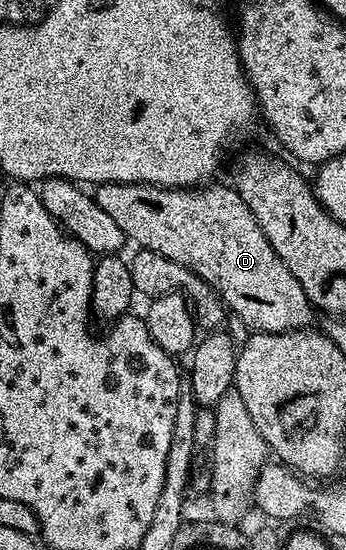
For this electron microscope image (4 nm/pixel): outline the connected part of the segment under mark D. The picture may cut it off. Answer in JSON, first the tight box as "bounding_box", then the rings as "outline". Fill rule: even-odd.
{"bounding_box":[93,183,313,333],"outline":[[[105,183],[94,186],[93,196],[97,207],[113,218],[121,227],[124,238],[139,249],[157,251],[173,263],[181,263],[190,273],[196,273],[200,281],[211,286],[220,301],[256,333],[288,333],[290,329],[306,329],[312,324],[313,306],[301,283],[293,279],[293,271],[281,263],[277,251],[265,239],[265,231],[253,219],[253,211],[245,207],[241,195],[230,184],[207,183],[202,187],[189,189],[163,189],[159,185],[138,185],[137,183]]]}

